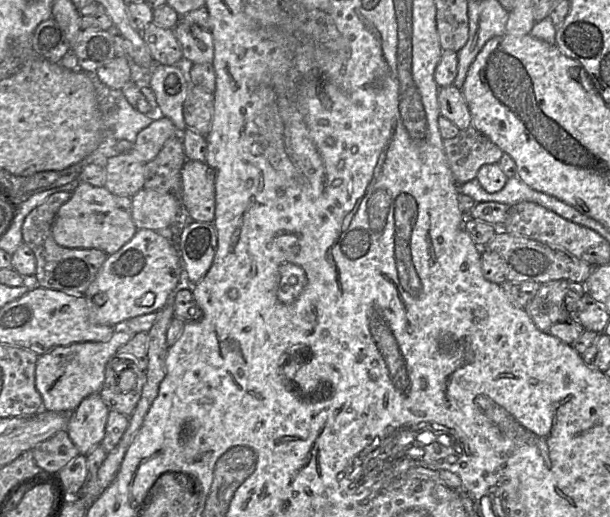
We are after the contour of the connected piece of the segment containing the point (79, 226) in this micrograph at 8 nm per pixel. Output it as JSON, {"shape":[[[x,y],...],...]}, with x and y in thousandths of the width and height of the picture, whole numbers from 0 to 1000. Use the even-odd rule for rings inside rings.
{"shape":[[[130,354],[116,383],[90,416],[85,456],[93,472],[120,482],[161,482],[177,495],[211,468],[225,447],[216,422],[216,385],[184,375],[170,360]]]}

